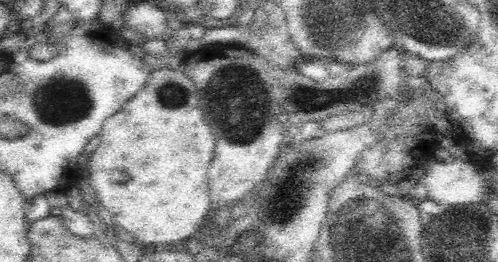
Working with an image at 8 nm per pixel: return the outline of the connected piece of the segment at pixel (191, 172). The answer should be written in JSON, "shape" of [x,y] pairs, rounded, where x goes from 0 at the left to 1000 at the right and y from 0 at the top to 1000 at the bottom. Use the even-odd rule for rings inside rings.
{"shape":[[[351,240],[305,271],[295,321],[207,473],[199,519],[203,542],[189,565],[177,626],[185,718],[181,756],[197,782],[203,771],[203,798],[223,802],[223,863],[239,863],[263,889],[271,927],[283,939],[347,931],[388,901],[404,840],[424,802],[424,763],[416,748],[416,641],[432,580],[432,519],[400,412],[392,313]],[[231,649],[243,664],[239,687],[227,679]]]}

